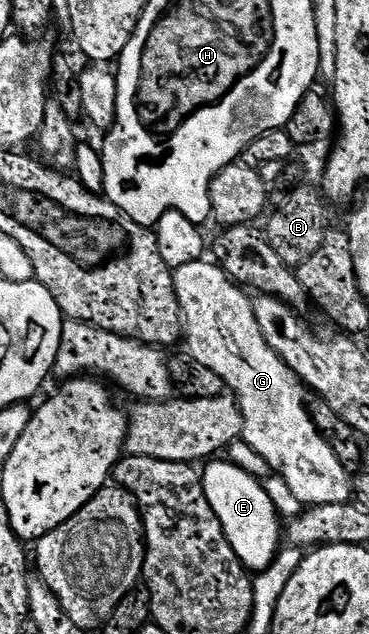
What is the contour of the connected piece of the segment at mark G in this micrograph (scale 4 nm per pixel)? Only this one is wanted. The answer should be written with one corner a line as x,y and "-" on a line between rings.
214,261
181,265
174,268
173,274
181,327
184,332
187,330
186,350
197,357
197,361
202,361
206,367
213,369
213,373
221,377
224,388
237,400
243,415
242,442
249,444
269,463
272,472
284,479
297,500
304,505
316,507
348,502
353,495
352,476
347,476
348,468
337,459
337,454
333,453
325,437
310,419
303,380
292,373
289,365
285,365
283,358
269,345
269,341
265,341
265,333
261,333
261,325
257,325
248,292
231,276
226,275
223,268

